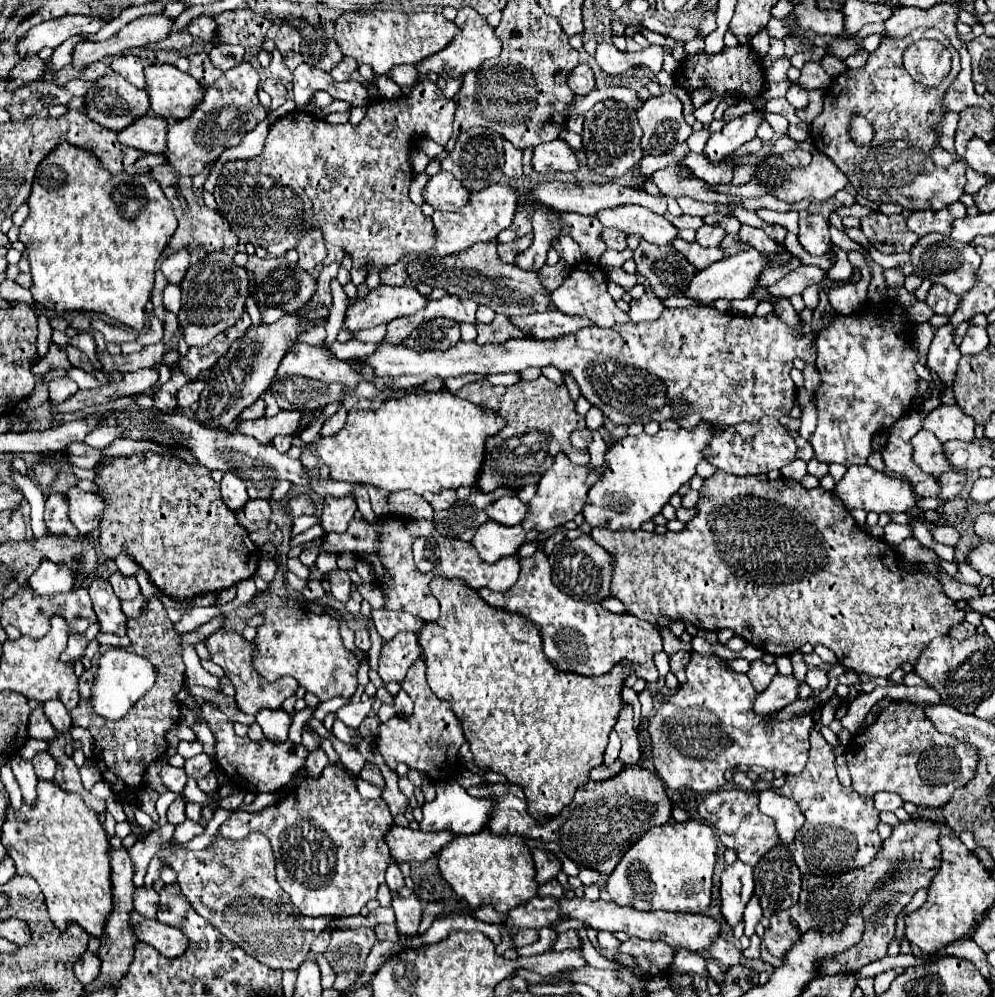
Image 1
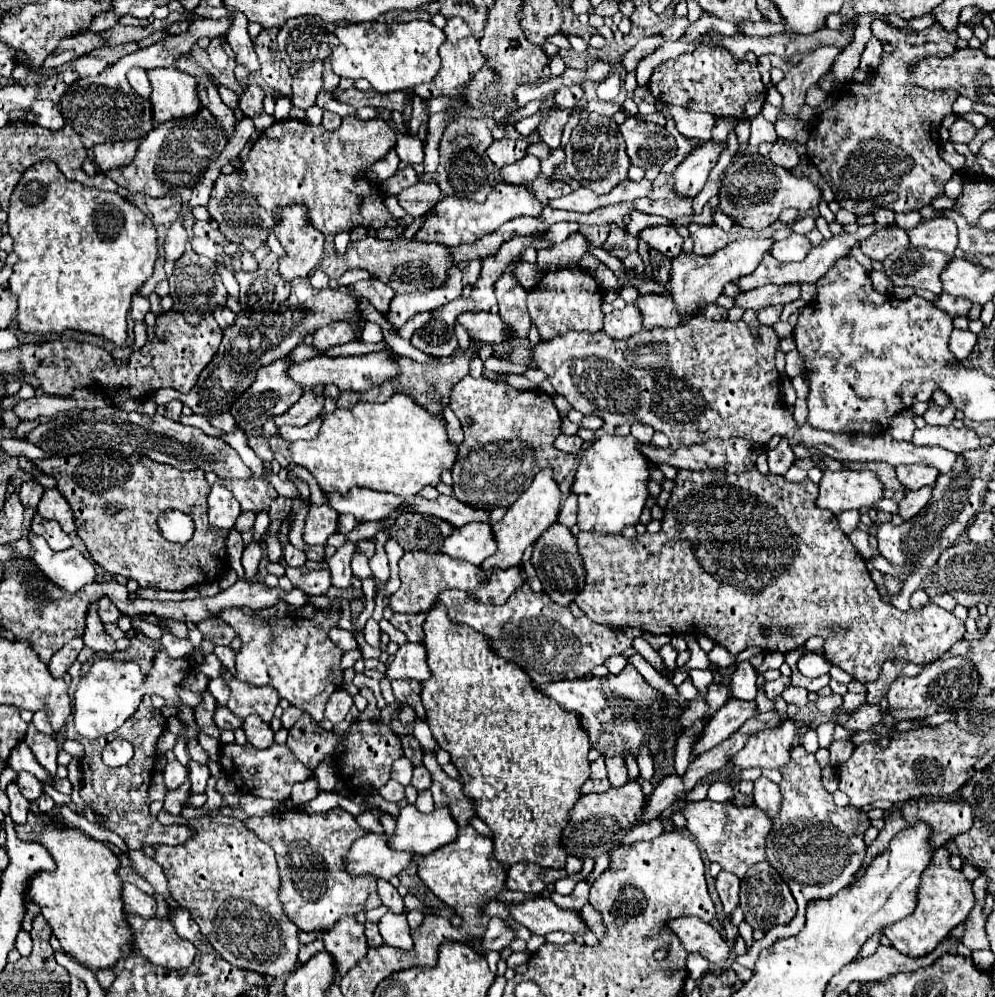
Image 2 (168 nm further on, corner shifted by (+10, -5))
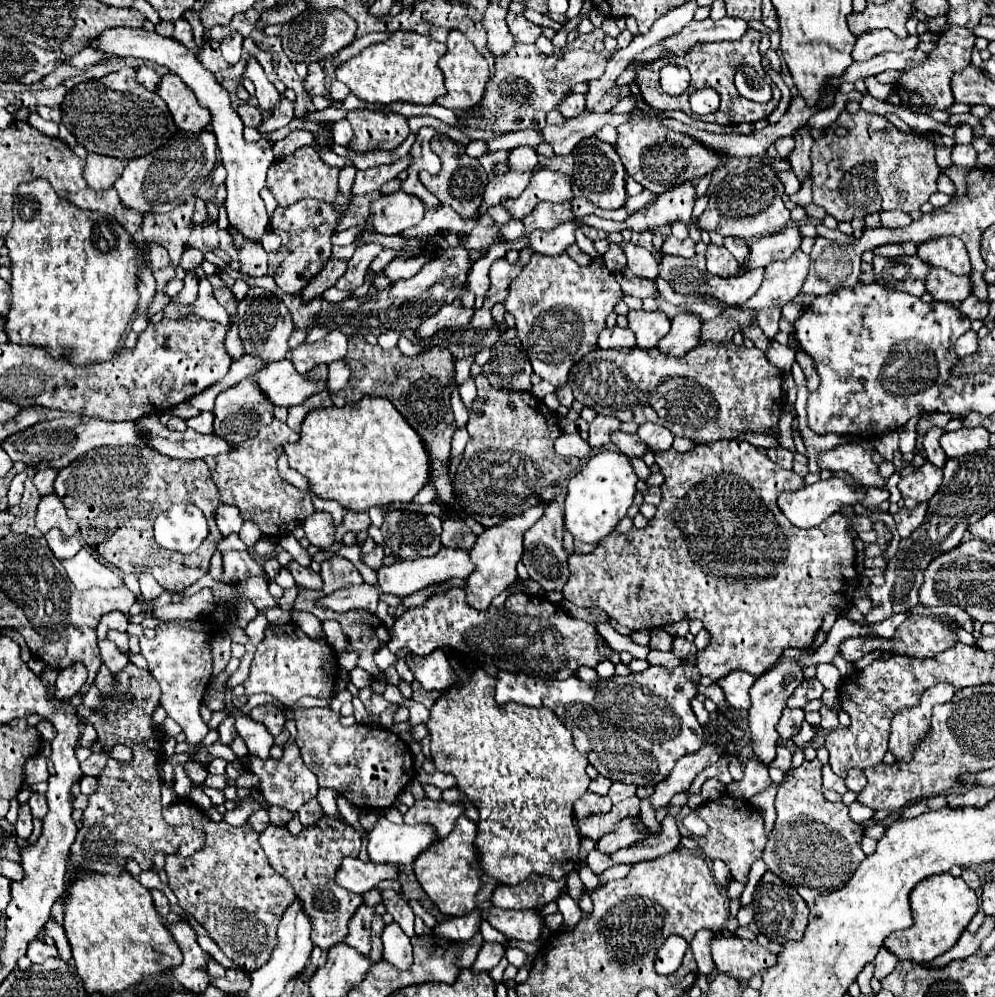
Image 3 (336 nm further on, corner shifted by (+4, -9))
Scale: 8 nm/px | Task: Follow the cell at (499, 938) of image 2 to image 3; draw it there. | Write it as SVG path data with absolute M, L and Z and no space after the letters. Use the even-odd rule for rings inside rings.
M484 942L484 946L482 946L480 952L478 952L476 962L472 964L472 968L474 968L476 972L488 972L488 970L492 970L492 968L504 958L504 952L506 952L506 946L504 946L504 944Z

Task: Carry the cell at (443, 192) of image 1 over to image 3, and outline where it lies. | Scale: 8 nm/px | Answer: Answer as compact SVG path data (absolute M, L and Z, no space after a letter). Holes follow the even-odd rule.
M402 190L388 196L380 196L372 202L372 224L380 234L400 234L406 228L416 226L424 218L426 206L418 196Z

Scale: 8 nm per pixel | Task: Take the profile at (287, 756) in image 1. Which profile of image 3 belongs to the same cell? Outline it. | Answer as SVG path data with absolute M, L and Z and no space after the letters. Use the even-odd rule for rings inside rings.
M286 744L284 746L284 754L280 760L268 758L262 760L258 756L248 756L250 758L250 772L258 776L260 780L260 792L264 796L264 800L270 806L280 806L286 810L298 810L304 802L308 802L310 798L316 798L318 794L318 778L314 776L314 772L302 762L300 758L300 750L296 744Z

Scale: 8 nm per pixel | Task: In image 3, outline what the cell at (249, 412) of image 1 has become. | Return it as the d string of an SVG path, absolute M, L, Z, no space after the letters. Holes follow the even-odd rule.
M200 412L196 418L186 420L188 428L200 432L200 434L212 434L214 432L214 412Z

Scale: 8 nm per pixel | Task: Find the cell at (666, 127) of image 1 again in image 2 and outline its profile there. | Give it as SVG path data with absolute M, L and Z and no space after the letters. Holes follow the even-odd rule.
M628 118L624 124L620 124L620 134L624 136L630 162L644 170L666 164L678 150L668 130L658 124Z

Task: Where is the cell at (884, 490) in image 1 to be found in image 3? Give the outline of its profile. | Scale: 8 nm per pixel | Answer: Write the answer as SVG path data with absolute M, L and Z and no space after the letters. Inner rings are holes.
M828 478L828 480L820 480L812 486L804 486L798 492L786 492L780 494L778 498L778 506L784 512L784 516L798 528L814 528L818 524L822 524L826 518L830 518L834 512L838 512L842 506L854 506L858 502L862 502L866 498L866 488L862 484L846 484L844 478Z

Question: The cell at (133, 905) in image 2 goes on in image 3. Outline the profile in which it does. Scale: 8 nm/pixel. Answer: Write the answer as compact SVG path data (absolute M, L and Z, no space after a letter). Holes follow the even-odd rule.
M150 890L150 894L152 894L152 900L154 900L156 912L158 912L162 918L166 918L166 914L170 912L170 904L168 904L166 896L164 896L160 890Z

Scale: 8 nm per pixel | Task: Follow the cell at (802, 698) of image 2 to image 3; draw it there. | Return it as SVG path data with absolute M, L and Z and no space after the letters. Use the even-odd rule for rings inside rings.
M786 708L784 710L782 720L778 724L778 734L780 734L782 742L788 742L800 730L800 724L804 722L804 714L806 712L802 708Z

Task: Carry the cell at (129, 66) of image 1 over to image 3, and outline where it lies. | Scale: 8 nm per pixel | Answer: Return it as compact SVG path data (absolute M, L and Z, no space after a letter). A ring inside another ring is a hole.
M142 66L142 68L138 68L138 72L136 72L136 80L144 86L144 88L148 88L148 90L156 90L156 86L158 86L158 82L160 82L160 76L156 74L156 70L152 70L152 68L148 68L148 66Z

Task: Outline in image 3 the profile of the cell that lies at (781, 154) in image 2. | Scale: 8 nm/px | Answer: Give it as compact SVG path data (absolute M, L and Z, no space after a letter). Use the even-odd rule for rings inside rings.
M792 136L780 138L780 140L778 140L774 146L776 146L776 150L778 150L780 158L788 158L788 156L790 156L790 152L794 150L794 138L792 138Z

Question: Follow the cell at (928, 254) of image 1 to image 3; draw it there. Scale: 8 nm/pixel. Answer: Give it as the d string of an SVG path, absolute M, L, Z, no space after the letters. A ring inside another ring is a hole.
M874 256L874 276L882 286L892 286L904 290L912 296L922 296L926 290L926 278L930 274L930 264L918 256L898 256L880 258Z

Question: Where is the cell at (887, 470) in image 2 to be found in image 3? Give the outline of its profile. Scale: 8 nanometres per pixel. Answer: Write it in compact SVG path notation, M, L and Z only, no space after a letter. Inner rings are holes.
M844 444L830 452L820 454L818 466L828 470L848 472L856 482L862 482L862 486L886 488L886 480L880 476L878 464L872 460L874 452L876 452L874 444L872 444L872 452L862 444Z

